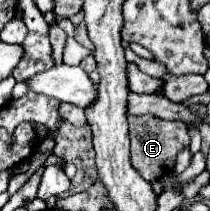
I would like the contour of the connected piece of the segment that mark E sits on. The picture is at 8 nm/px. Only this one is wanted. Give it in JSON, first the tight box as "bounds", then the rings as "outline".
{"bounds":[128,116,190,182],"outline":[[[128,116],[130,124],[130,152],[132,152],[132,166],[138,170],[138,174],[154,182],[166,174],[172,172],[176,154],[190,144],[190,136],[186,130],[186,124],[180,120],[162,120],[156,116]]]}

